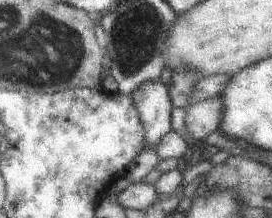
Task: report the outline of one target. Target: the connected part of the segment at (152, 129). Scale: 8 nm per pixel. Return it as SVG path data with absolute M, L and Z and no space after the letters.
M161 79L145 81L131 93L131 98L145 131L145 147L157 147L172 129L173 105L167 85Z

